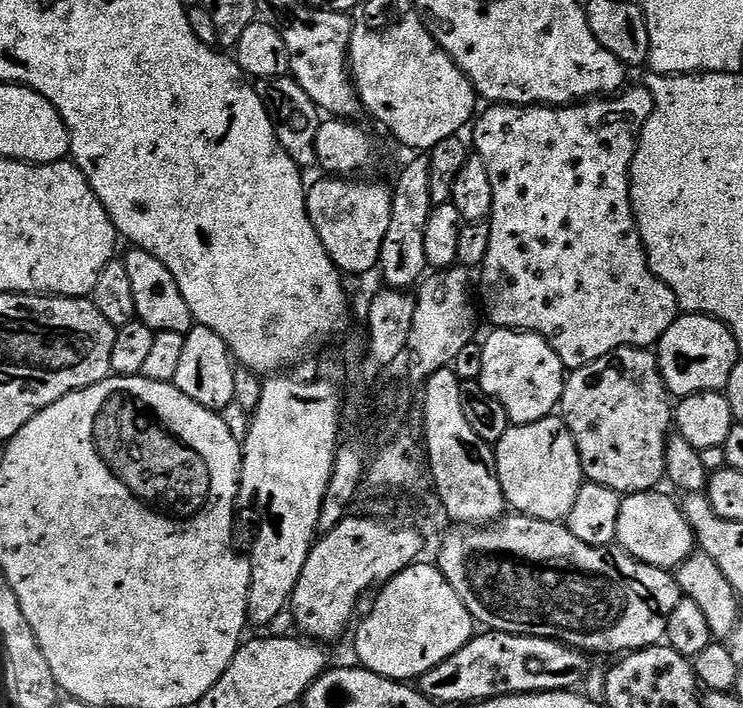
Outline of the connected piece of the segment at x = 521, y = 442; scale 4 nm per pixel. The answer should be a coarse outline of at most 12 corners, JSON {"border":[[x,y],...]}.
{"border":[[559,415],[494,445],[509,509],[567,521],[586,481]]}

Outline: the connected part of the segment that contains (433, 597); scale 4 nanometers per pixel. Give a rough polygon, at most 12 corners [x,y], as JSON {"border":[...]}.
{"border":[[435,563],[391,577],[356,656],[412,682],[474,637]]}

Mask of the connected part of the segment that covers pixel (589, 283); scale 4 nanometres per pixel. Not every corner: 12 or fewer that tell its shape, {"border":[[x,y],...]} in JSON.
{"border":[[647,86],[492,104],[496,328],[565,369],[681,315],[632,209]]}

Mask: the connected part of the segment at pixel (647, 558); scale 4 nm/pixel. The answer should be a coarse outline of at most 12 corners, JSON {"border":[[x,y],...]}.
{"border":[[664,490],[623,497],[616,544],[679,569],[697,547]]}

